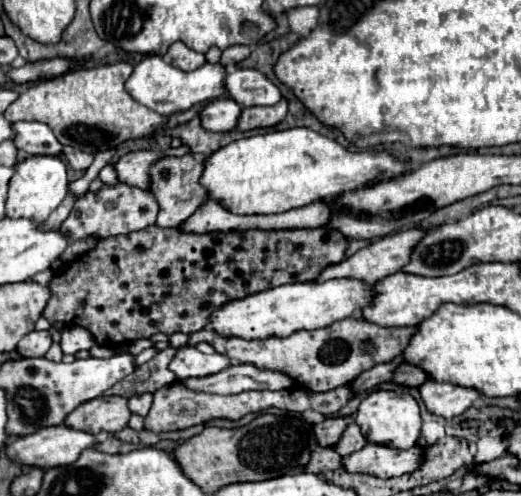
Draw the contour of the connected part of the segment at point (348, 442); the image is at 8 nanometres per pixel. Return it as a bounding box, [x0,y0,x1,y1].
[336,421,368,455]

